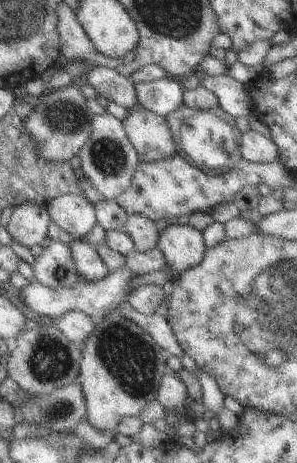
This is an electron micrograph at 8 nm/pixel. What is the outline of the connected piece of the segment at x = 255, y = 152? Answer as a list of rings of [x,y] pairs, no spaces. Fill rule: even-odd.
[[[247,130],[239,141],[240,157],[258,164],[268,164],[278,159],[277,144],[268,136]]]

